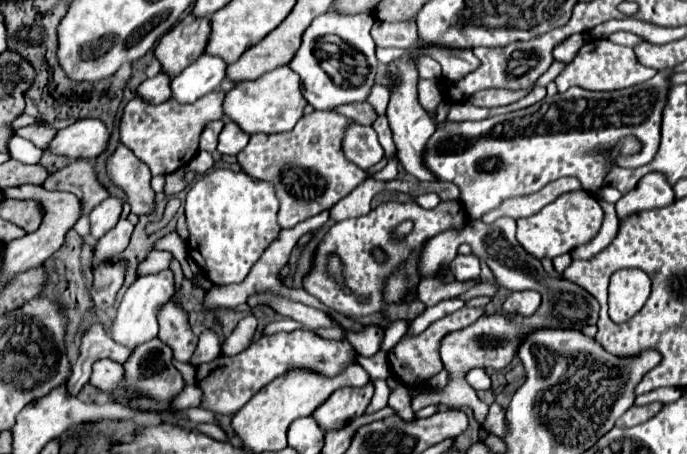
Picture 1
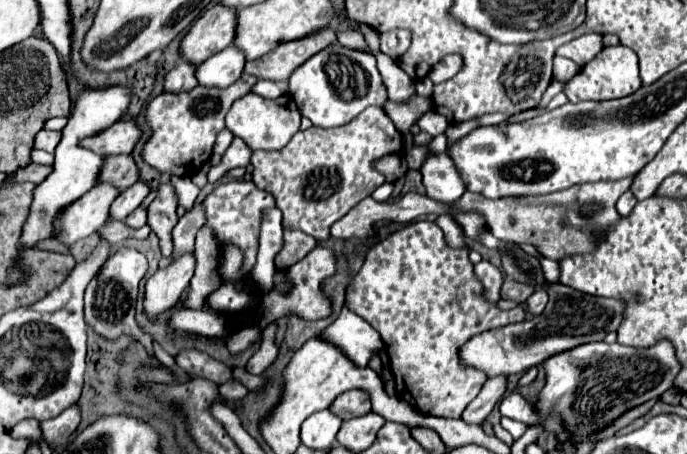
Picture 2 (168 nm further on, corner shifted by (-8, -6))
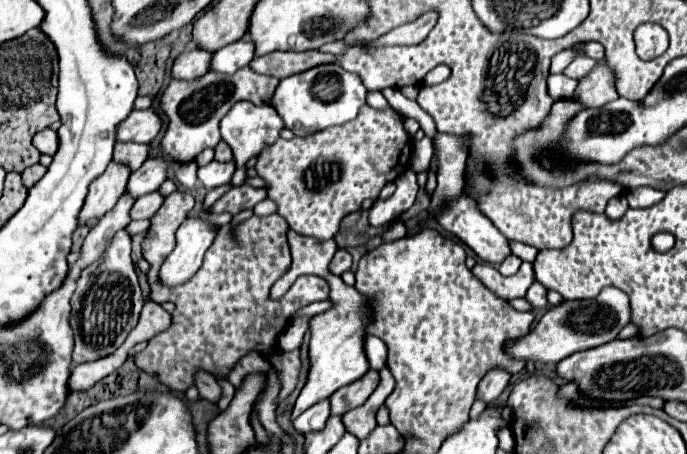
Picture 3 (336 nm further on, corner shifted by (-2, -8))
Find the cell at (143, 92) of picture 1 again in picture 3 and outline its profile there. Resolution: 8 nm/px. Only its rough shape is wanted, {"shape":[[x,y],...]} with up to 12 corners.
{"shape":[[179,54],[171,78],[197,80],[209,72],[211,54]]}

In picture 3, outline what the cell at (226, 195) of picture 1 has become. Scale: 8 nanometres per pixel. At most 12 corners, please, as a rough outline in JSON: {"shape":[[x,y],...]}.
{"shape":[[231,186],[213,206],[213,214],[253,208],[267,192],[253,186]]}

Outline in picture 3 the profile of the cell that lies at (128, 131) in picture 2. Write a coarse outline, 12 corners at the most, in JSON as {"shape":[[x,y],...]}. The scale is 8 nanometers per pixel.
{"shape":[[133,110],[117,126],[117,142],[149,144],[161,128],[159,116]]}

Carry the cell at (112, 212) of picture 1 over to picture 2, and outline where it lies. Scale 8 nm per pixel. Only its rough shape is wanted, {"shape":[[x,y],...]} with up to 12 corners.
{"shape":[[135,182],[111,206],[111,218],[125,220],[149,194],[149,184]]}

